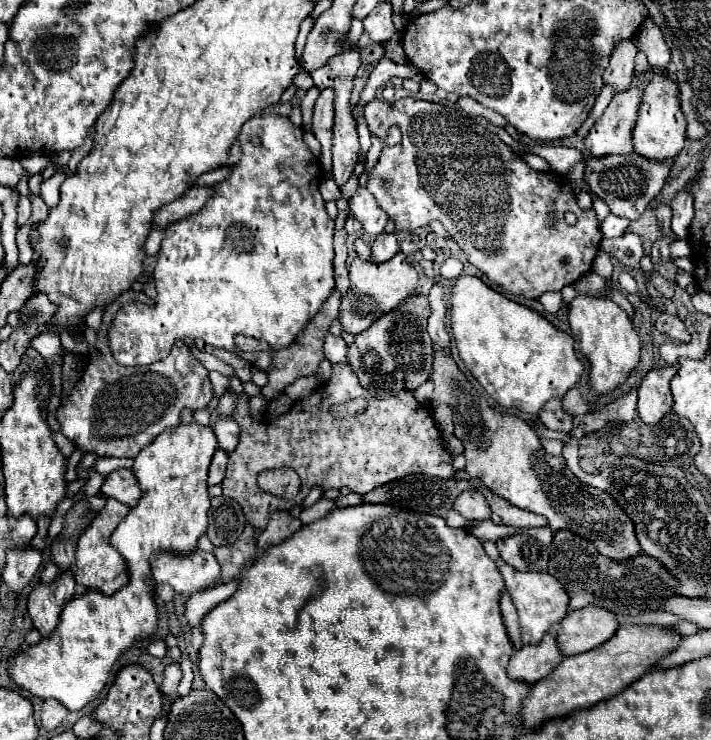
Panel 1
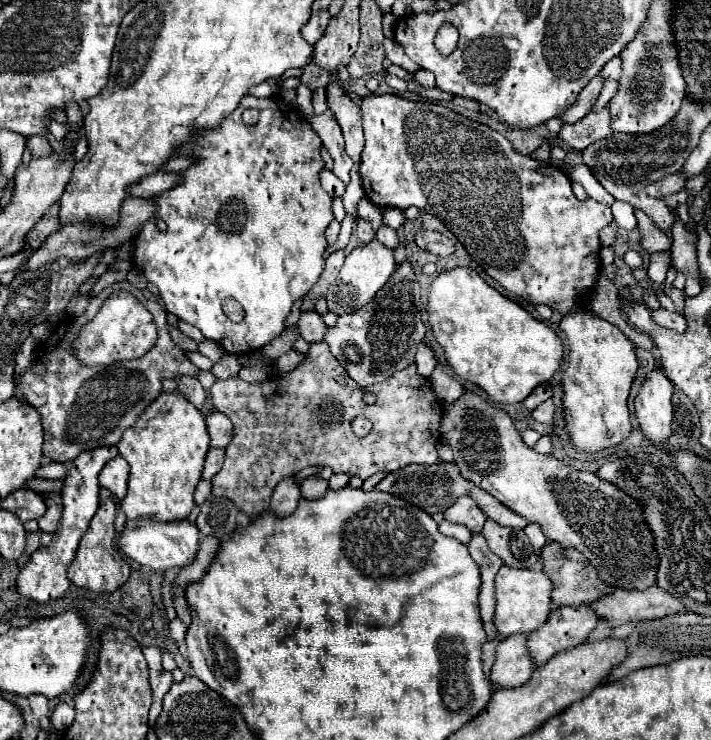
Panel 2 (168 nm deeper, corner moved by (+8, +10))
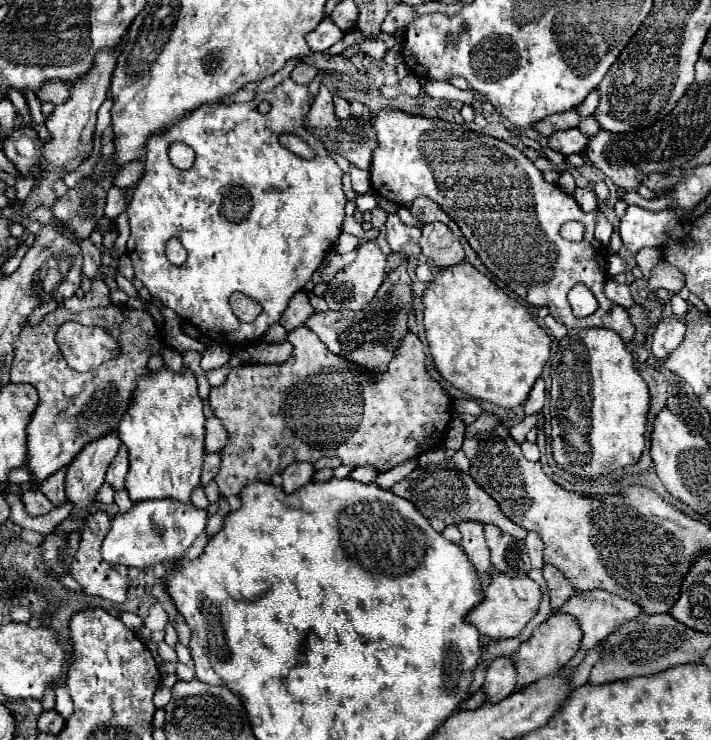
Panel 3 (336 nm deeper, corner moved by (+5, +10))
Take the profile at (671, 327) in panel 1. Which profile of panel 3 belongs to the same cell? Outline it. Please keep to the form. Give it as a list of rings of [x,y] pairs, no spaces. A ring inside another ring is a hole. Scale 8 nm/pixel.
[[[663,318],[655,330],[653,330],[653,342],[651,342],[651,354],[655,360],[665,360],[683,340],[685,336],[685,324],[677,318]]]

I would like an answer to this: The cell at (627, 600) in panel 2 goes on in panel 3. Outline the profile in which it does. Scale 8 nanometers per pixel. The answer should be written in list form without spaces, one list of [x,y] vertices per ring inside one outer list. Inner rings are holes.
[[[583,592],[573,594],[563,606],[555,612],[571,614],[583,632],[581,648],[585,652],[593,650],[607,634],[611,634],[619,624],[639,616],[639,608],[629,604],[619,596],[611,596],[609,592]]]

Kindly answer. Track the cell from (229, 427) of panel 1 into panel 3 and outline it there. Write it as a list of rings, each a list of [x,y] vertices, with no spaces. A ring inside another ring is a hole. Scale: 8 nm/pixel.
[[[211,416],[205,422],[205,452],[219,452],[223,448],[223,444],[227,442],[227,432],[221,426],[221,420]]]

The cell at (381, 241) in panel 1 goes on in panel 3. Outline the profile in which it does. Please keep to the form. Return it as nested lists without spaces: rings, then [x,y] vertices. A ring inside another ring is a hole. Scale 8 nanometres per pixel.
[[[389,214],[387,222],[385,222],[386,240],[391,246],[393,252],[399,254],[421,254],[419,248],[419,238],[421,232],[413,226],[405,226],[397,214]]]

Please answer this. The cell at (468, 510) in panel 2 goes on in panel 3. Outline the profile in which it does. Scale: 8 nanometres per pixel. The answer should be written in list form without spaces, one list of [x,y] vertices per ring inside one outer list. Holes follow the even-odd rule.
[[[463,522],[463,524],[457,524],[457,528],[461,530],[461,536],[463,536],[461,548],[465,550],[467,558],[473,562],[479,576],[489,576],[493,564],[489,562],[487,544],[485,544],[485,538],[483,538],[483,524]]]

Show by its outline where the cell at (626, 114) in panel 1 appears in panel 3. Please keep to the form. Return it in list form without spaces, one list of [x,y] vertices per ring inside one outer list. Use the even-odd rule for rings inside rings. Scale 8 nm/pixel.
[[[571,128],[571,130],[563,130],[563,132],[553,132],[549,136],[549,148],[563,154],[563,156],[569,156],[569,154],[575,154],[575,152],[583,152],[583,148],[587,146],[587,136],[583,136],[577,128]]]

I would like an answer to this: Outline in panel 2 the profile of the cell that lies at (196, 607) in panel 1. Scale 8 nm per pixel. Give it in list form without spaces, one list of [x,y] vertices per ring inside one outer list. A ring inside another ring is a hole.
[[[174,618],[174,620],[170,622],[170,638],[180,644],[180,642],[184,640],[184,636],[186,636],[186,626],[182,624],[180,618]]]

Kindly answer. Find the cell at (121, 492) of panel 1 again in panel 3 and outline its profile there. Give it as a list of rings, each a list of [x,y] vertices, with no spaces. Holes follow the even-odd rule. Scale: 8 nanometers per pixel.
[[[121,444],[119,446],[119,452],[117,456],[113,458],[109,470],[107,470],[107,476],[105,480],[115,488],[115,490],[121,490],[125,488],[125,476],[129,472],[129,458],[127,458],[127,448]]]

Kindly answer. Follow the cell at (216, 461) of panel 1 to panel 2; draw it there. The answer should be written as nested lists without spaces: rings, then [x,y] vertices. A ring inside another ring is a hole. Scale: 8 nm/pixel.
[[[210,448],[208,454],[206,454],[202,478],[204,478],[204,480],[210,480],[210,478],[222,468],[222,460],[224,460],[224,450],[222,450],[222,448]]]

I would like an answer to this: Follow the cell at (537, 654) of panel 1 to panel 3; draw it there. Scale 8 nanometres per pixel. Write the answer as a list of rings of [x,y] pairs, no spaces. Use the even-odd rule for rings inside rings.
[[[497,658],[489,668],[487,668],[487,676],[483,682],[483,694],[485,694],[485,702],[499,702],[503,698],[507,698],[509,694],[513,694],[515,690],[515,678],[517,678],[517,670],[513,666],[513,662],[509,658]]]

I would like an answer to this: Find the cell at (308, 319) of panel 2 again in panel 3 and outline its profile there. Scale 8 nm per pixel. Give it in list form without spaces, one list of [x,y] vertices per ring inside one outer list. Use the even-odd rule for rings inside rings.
[[[299,290],[299,292],[289,300],[289,304],[287,304],[285,312],[281,314],[281,320],[279,320],[279,322],[281,322],[281,326],[283,326],[287,332],[291,332],[291,330],[295,330],[295,328],[299,328],[299,326],[305,326],[307,316],[311,316],[313,312],[315,312],[315,310],[311,308],[305,290]]]

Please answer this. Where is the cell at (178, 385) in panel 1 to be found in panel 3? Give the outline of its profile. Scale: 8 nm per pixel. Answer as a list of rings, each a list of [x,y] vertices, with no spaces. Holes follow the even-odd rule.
[[[59,306],[39,324],[23,324],[21,334],[13,342],[15,356],[11,362],[11,382],[27,382],[39,392],[39,404],[27,424],[27,470],[33,474],[31,488],[39,488],[45,478],[67,466],[87,442],[97,440],[119,426],[129,408],[137,378],[147,372],[149,356],[159,354],[161,348],[163,344],[153,318],[147,312],[133,310],[129,306],[109,306],[83,312],[69,312]],[[65,320],[105,328],[119,340],[121,354],[91,372],[77,372],[69,368],[55,342],[57,328]]]

